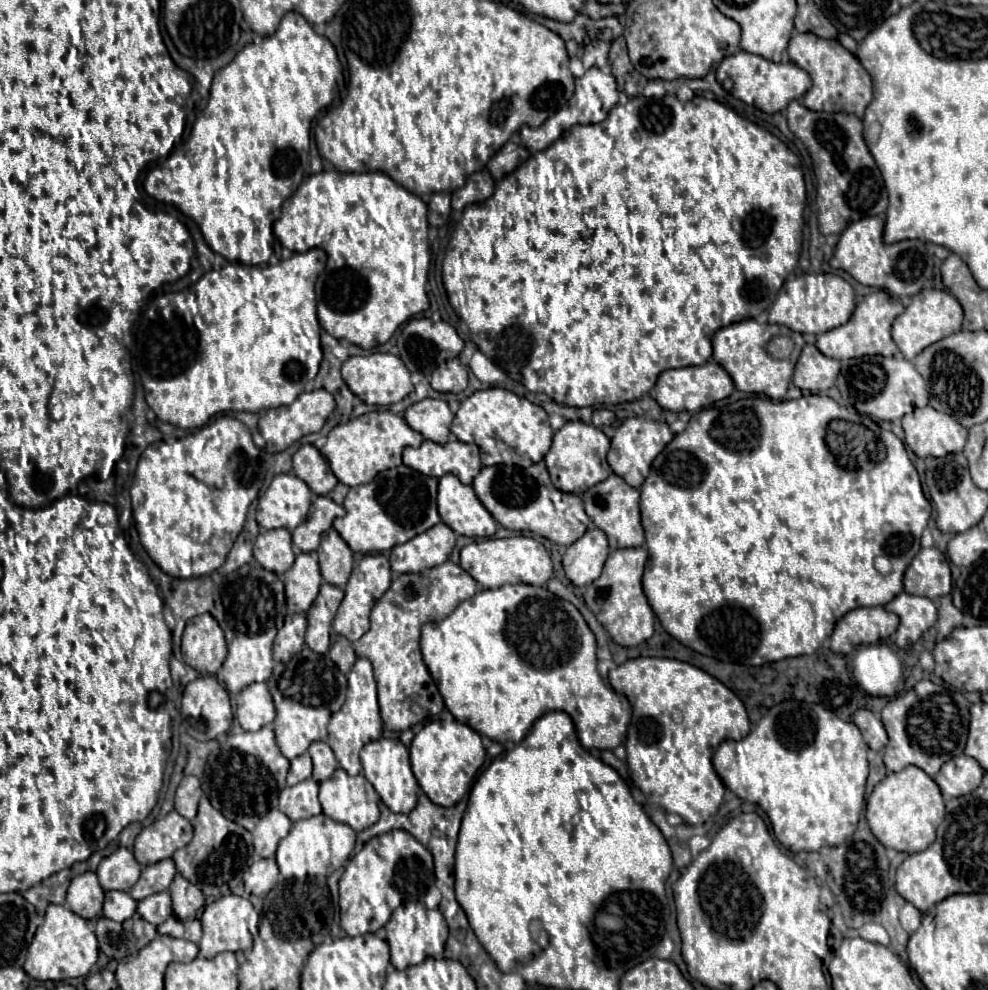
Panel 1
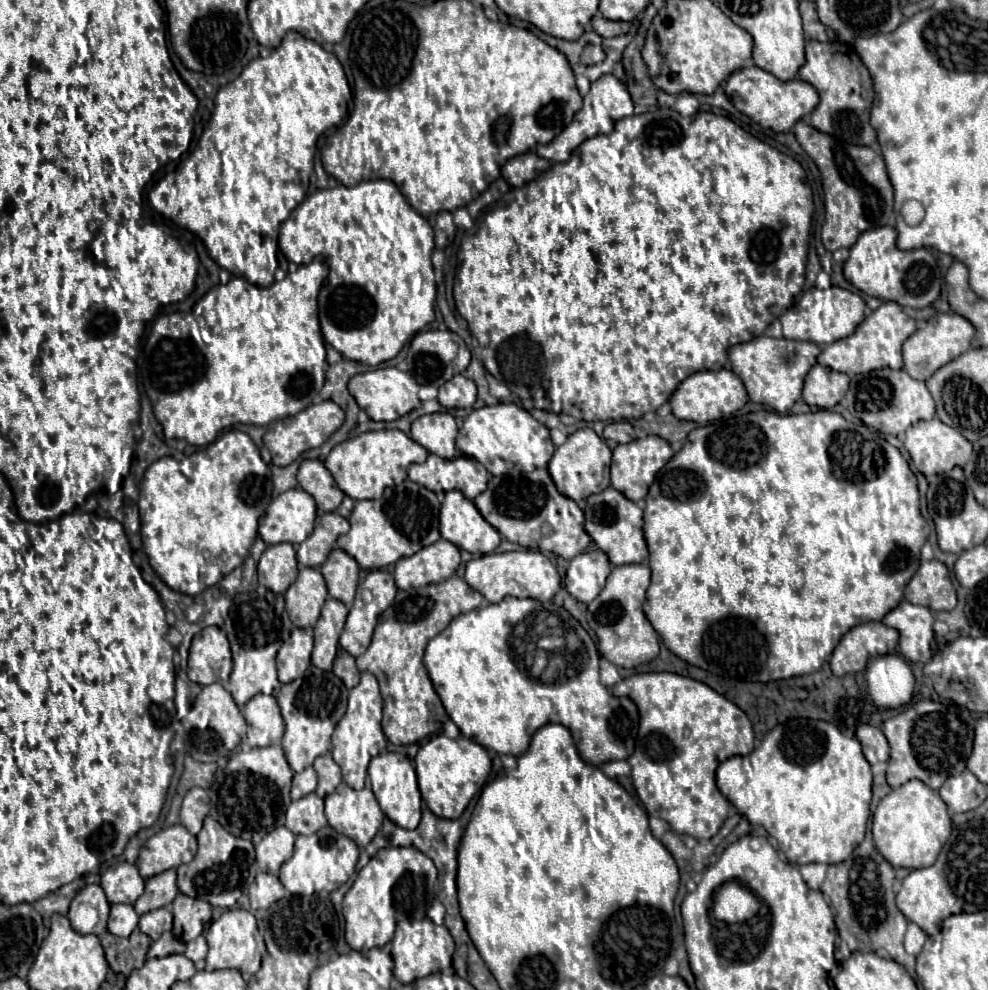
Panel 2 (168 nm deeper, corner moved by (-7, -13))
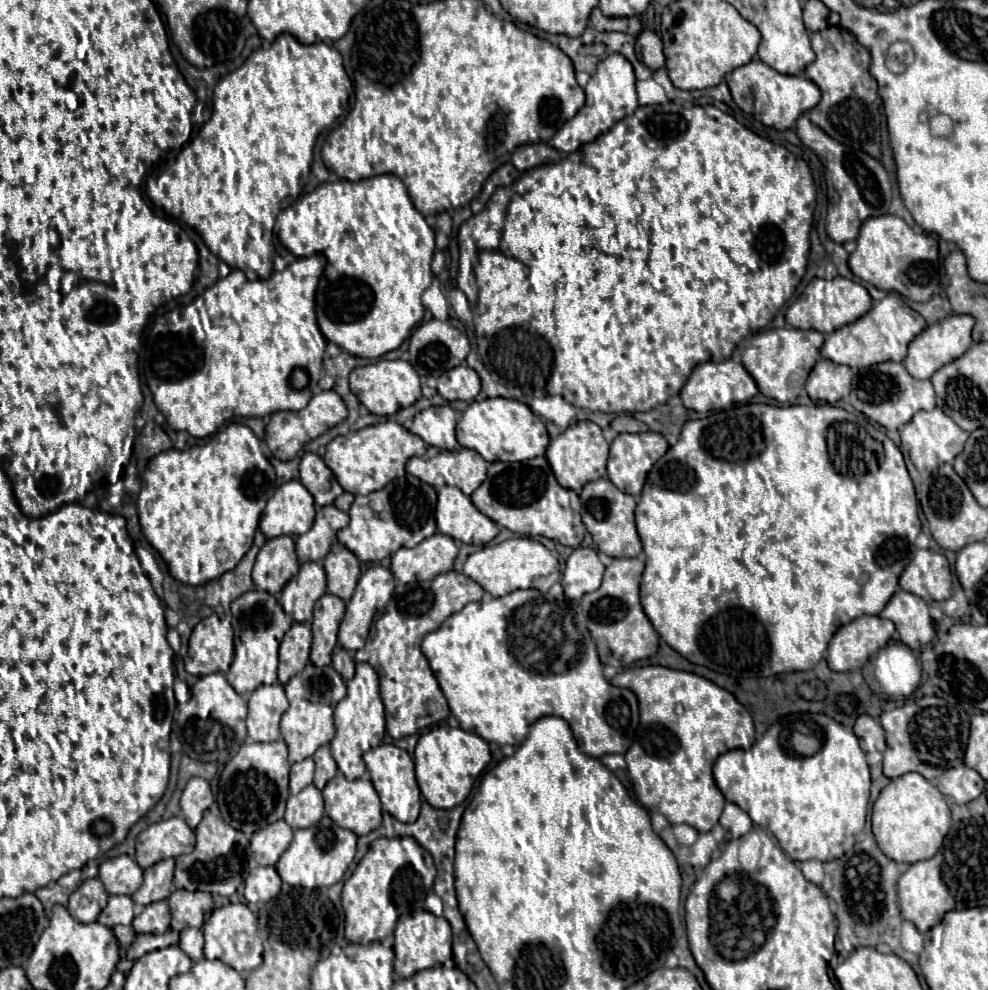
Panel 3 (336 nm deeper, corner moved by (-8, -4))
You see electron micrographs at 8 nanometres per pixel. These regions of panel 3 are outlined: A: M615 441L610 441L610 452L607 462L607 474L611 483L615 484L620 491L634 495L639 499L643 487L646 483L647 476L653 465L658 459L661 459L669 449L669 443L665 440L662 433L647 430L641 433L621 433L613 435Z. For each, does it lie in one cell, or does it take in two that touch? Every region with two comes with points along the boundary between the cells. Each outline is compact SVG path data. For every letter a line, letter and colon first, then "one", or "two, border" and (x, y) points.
A: one

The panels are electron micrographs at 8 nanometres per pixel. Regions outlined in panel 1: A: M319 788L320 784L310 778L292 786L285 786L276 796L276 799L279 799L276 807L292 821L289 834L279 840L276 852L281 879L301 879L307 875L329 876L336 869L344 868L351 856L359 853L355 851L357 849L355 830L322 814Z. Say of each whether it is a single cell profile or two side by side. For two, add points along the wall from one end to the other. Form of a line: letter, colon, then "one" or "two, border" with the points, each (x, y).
A: two, border (321, 814), (302, 818), (292, 823)

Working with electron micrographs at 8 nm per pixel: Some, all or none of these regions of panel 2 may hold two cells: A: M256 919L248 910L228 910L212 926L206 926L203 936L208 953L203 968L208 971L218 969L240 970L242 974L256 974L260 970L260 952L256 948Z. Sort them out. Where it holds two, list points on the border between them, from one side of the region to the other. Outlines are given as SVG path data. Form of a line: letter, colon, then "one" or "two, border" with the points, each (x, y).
A: one

